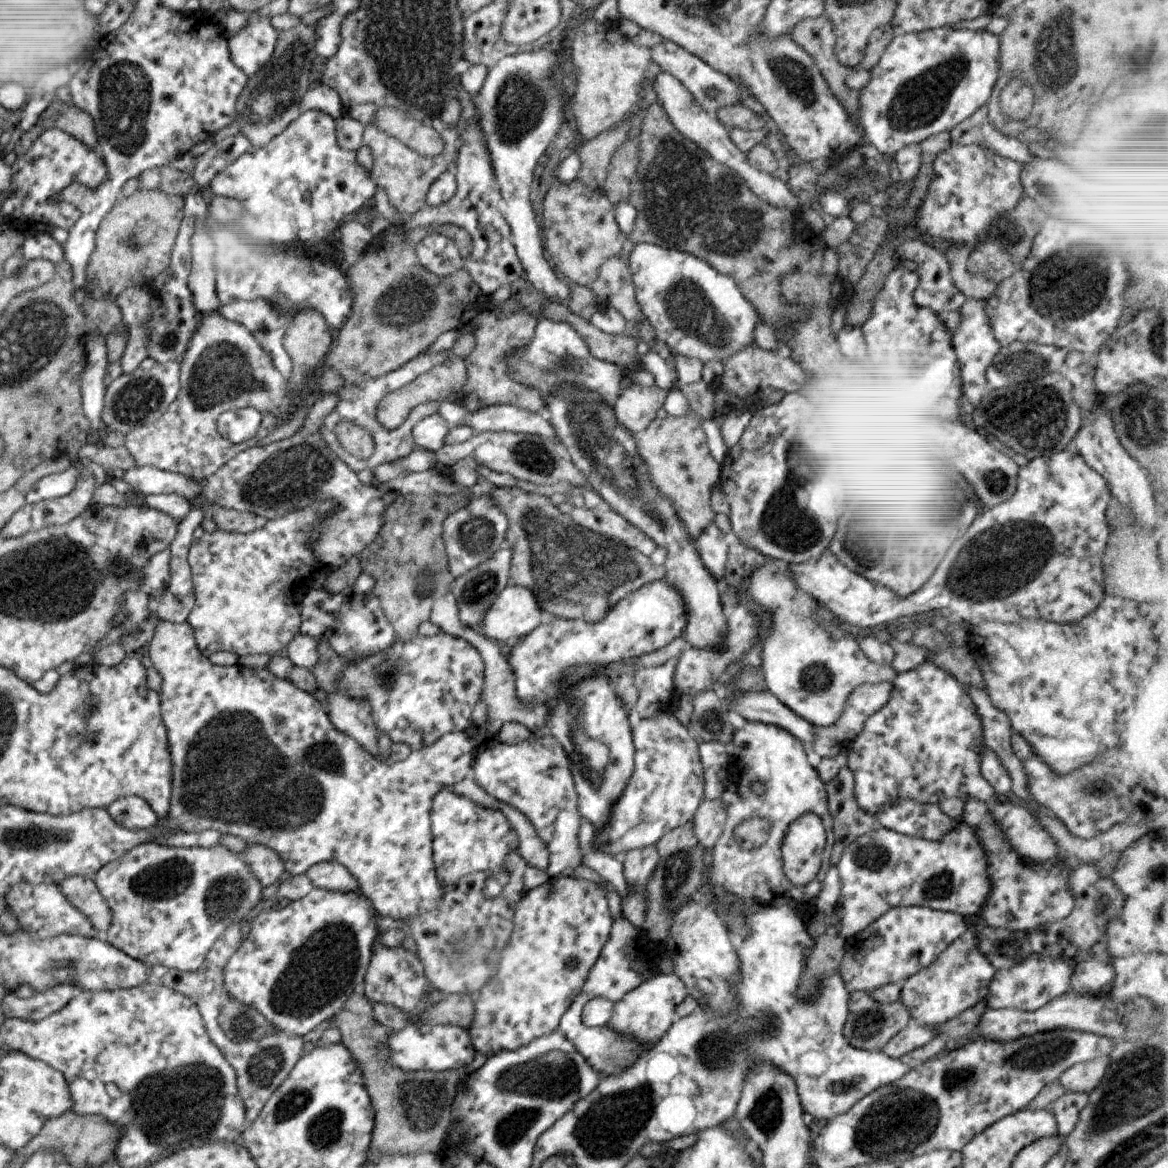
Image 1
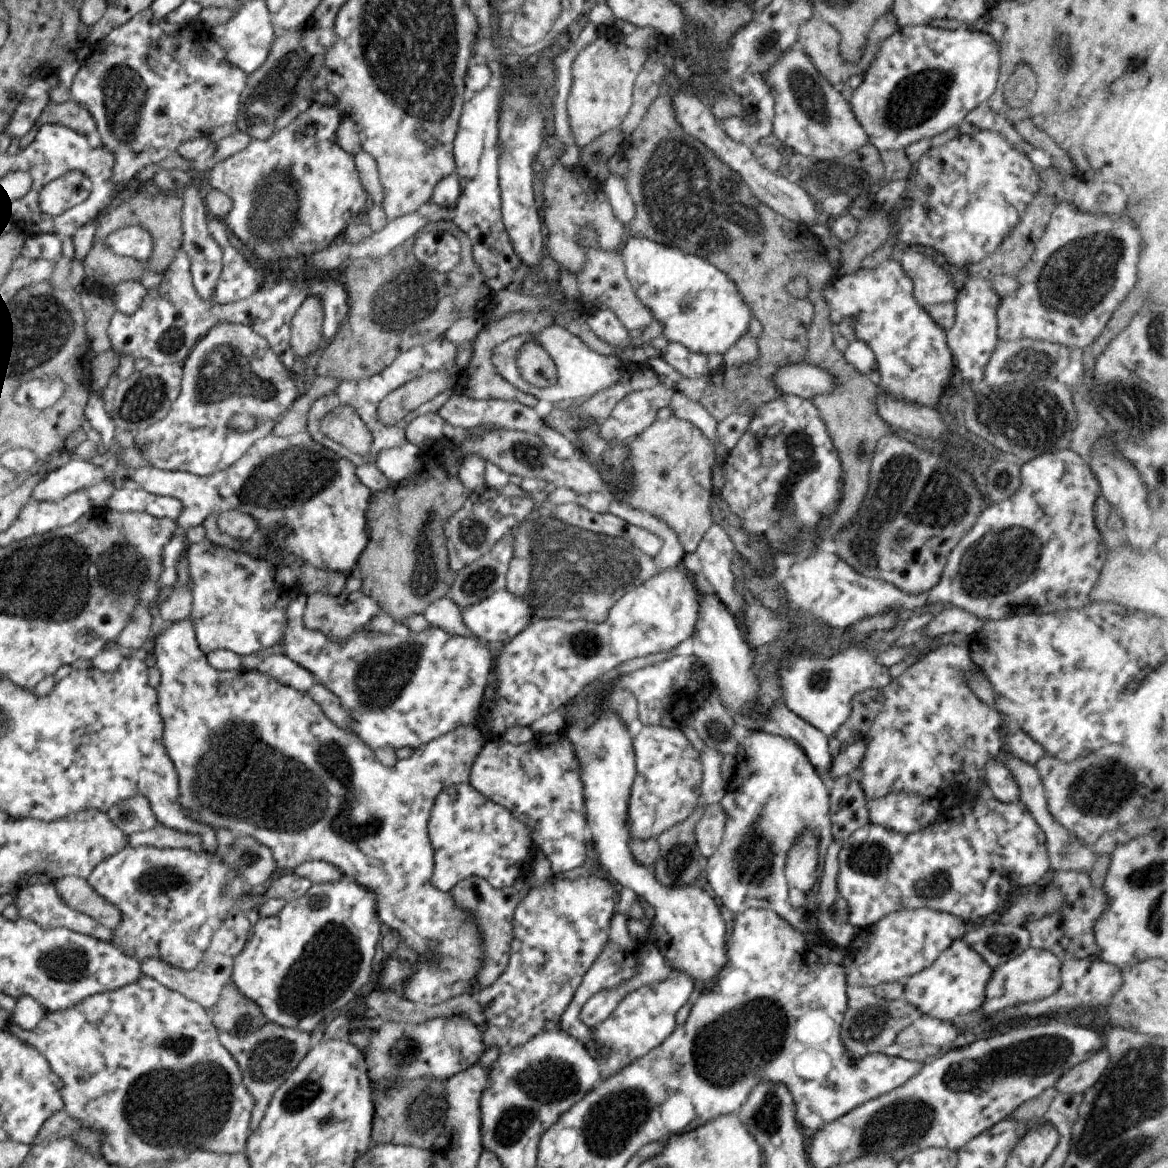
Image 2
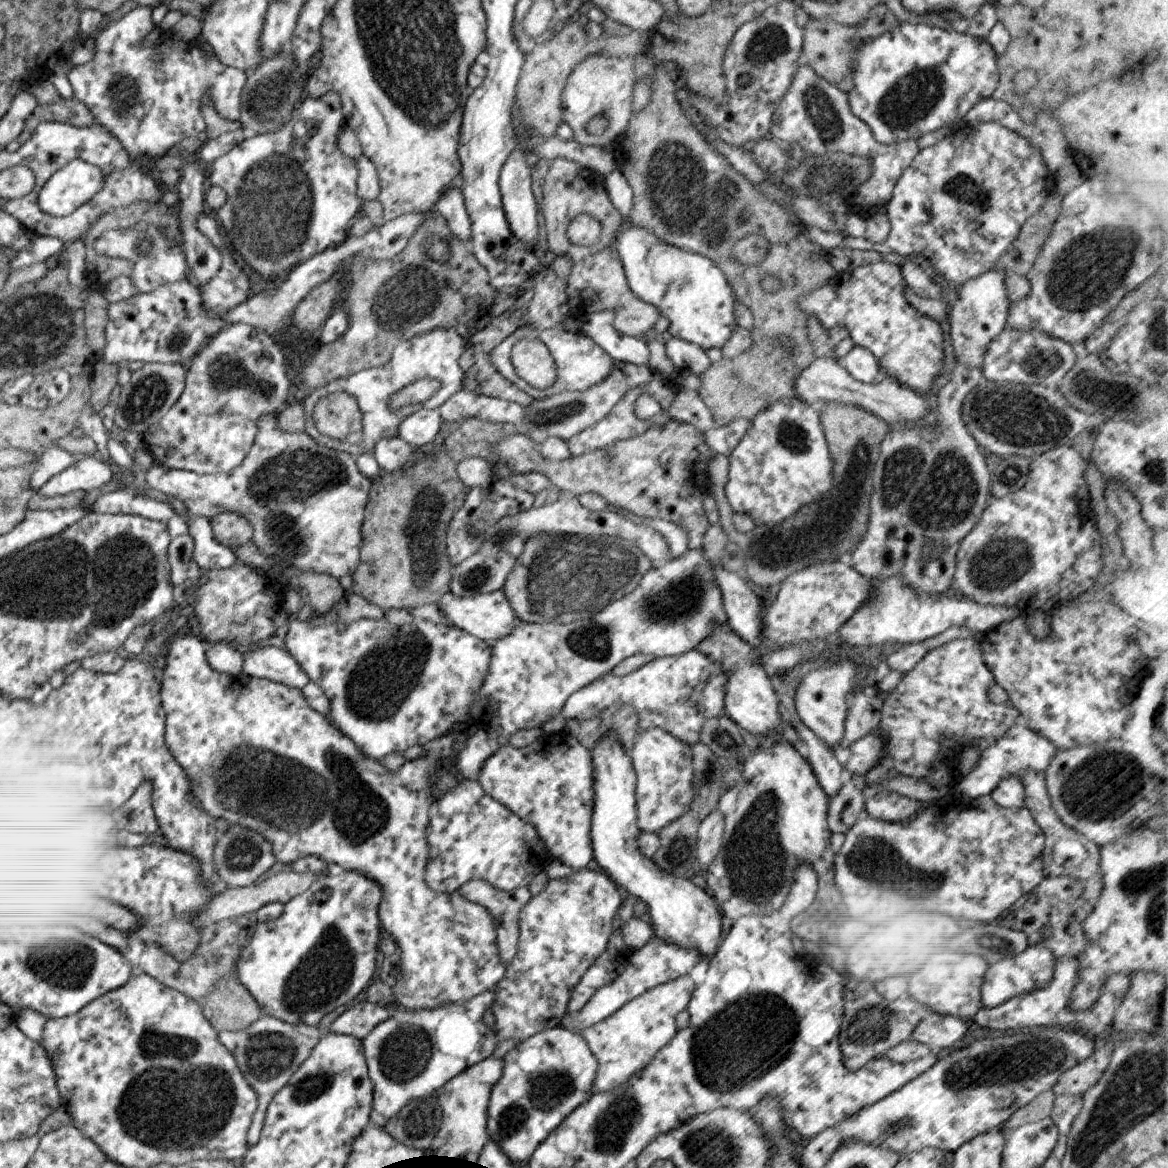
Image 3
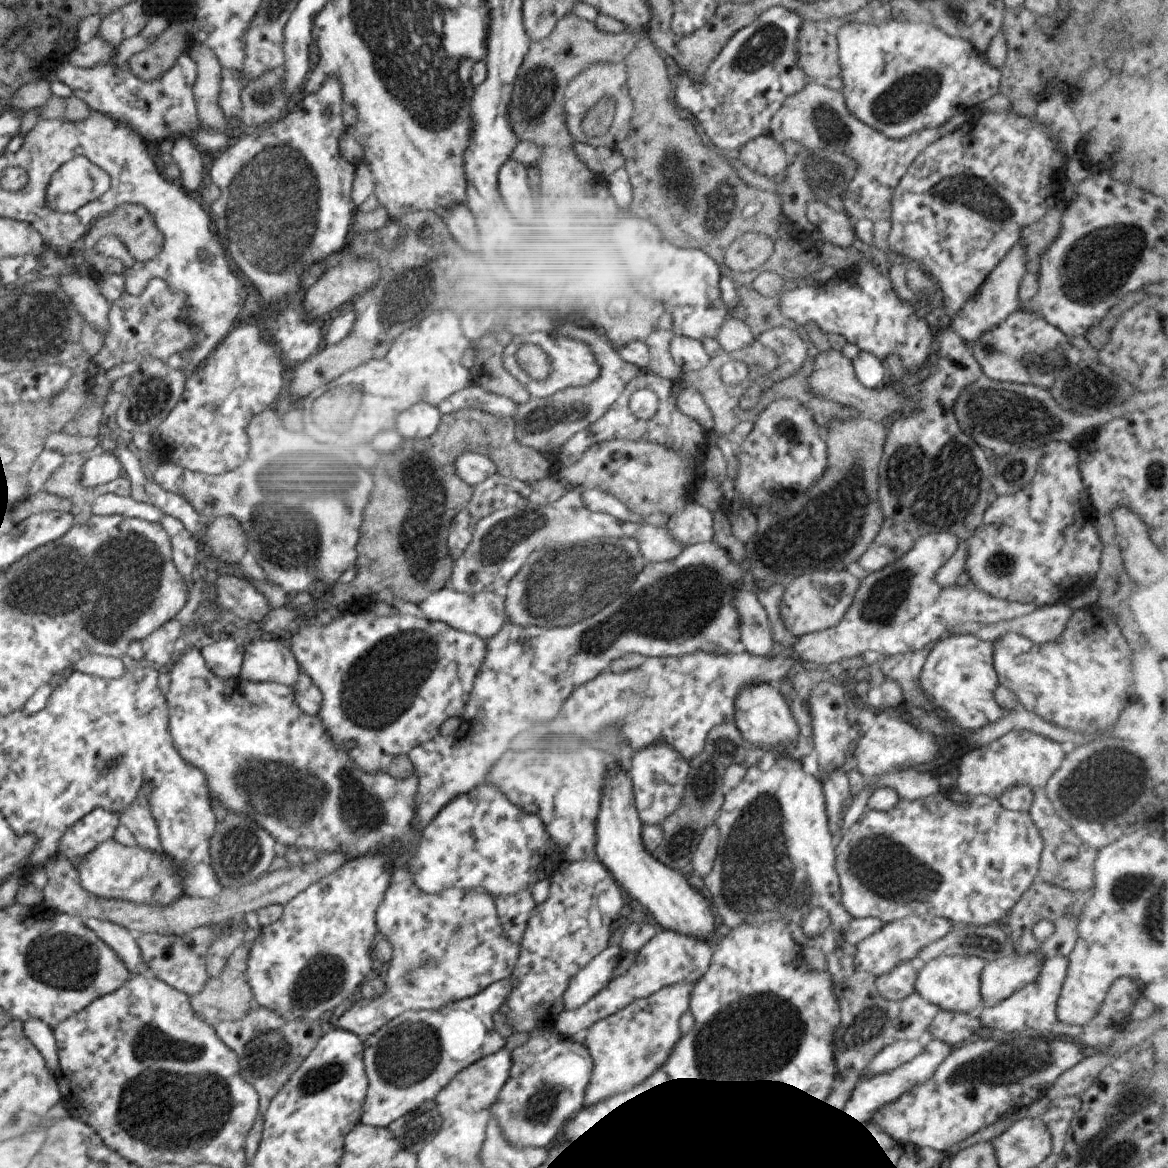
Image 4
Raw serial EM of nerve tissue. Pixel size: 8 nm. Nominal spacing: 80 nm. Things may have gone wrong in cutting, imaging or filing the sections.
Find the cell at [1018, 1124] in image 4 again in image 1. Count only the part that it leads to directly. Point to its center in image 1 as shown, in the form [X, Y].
[1030, 1161]

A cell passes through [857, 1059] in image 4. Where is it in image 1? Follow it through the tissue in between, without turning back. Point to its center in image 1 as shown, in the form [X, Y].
[869, 1026]

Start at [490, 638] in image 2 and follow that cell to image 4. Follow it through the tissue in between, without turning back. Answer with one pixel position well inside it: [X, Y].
[483, 614]

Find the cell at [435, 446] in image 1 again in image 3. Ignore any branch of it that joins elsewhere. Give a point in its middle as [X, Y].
[419, 429]

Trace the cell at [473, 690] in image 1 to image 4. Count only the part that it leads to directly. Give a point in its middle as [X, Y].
[387, 683]

